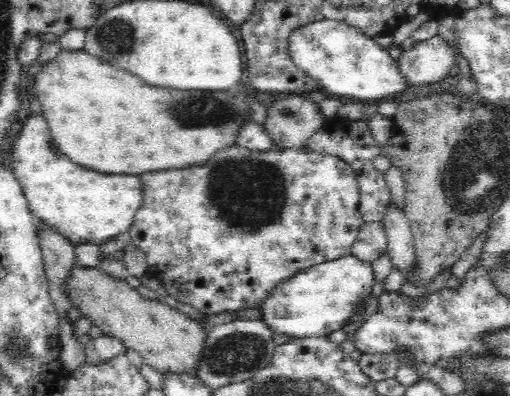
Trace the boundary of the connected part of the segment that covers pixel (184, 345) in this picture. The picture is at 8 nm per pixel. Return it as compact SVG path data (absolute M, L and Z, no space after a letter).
M74 266L70 276L72 306L80 310L93 326L116 338L122 349L132 349L160 374L196 374L204 355L208 329L190 316L158 300L144 298L122 279L96 270L95 267Z

